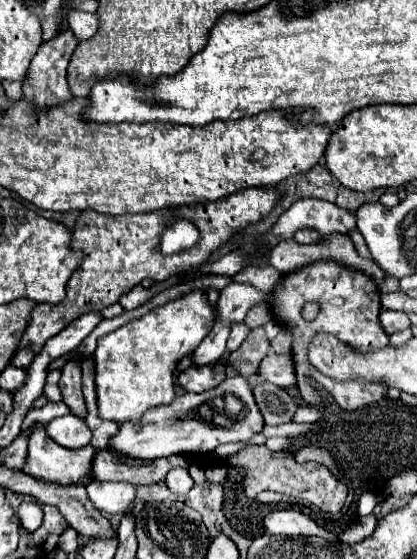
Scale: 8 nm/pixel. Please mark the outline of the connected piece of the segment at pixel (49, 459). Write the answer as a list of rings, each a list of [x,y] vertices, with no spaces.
[[[35,423],[31,427],[29,433],[29,449],[27,449],[27,459],[23,465],[23,471],[35,479],[43,479],[43,481],[51,481],[51,483],[61,483],[61,485],[69,485],[69,483],[79,483],[85,481],[89,477],[89,467],[91,467],[91,459],[95,455],[95,447],[87,445],[81,449],[67,449],[67,447],[59,447],[49,435],[43,423]]]

